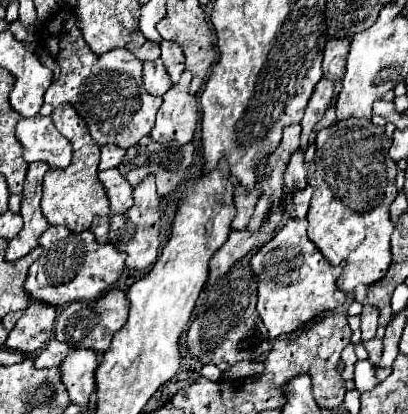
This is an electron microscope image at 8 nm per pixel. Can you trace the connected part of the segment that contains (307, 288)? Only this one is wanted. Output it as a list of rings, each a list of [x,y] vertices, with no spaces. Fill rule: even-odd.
[[[286,220],[274,238],[250,258],[250,268],[258,280],[258,314],[272,340],[294,332],[316,314],[334,310],[346,300],[346,294],[336,286],[342,268],[330,266],[324,260],[320,250],[308,240],[306,228],[306,220]]]

